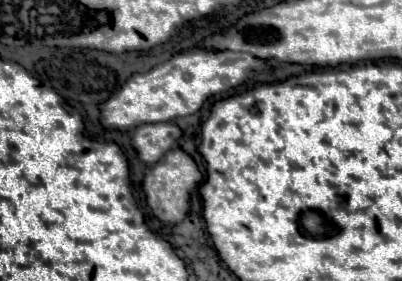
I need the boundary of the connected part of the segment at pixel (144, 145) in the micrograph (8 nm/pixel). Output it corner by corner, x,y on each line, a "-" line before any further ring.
170,122
142,124
132,134
132,146
144,164
156,164
178,138
180,138
180,128

